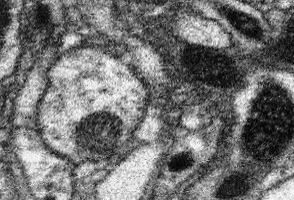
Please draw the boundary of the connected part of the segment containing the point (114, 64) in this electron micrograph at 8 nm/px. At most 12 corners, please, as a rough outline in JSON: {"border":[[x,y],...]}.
{"border":[[105,47],[60,53],[37,110],[74,165],[123,160],[152,103]]}

